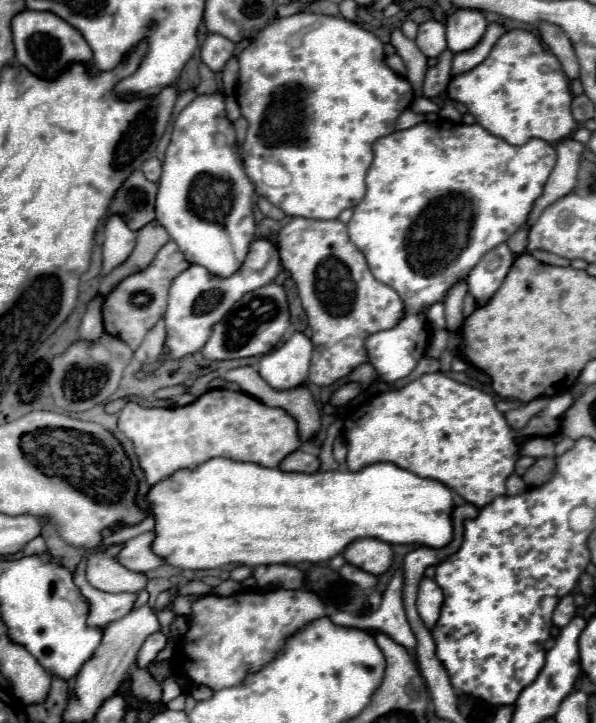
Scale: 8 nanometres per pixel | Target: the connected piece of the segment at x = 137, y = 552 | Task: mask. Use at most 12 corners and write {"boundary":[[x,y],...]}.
{"boundary":[[152,532],[128,540],[116,560],[130,572],[164,564],[150,552]]}

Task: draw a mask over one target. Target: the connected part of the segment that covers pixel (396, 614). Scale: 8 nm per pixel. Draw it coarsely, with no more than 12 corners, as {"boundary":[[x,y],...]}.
{"boundary":[[394,572],[374,614],[338,611],[338,626],[380,630],[412,650],[404,604],[404,576]]}

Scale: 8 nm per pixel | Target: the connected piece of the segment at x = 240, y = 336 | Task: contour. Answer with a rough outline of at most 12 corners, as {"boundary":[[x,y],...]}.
{"boundary":[[284,286],[248,292],[202,348],[208,360],[270,352],[290,328]]}

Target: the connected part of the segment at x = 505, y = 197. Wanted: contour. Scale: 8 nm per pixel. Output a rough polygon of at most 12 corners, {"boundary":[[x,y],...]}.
{"boundary":[[422,122],[374,144],[348,222],[406,316],[366,338],[384,382],[422,306],[504,244],[552,144]]}

